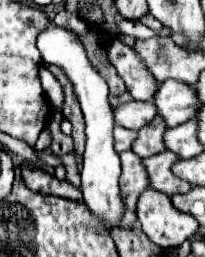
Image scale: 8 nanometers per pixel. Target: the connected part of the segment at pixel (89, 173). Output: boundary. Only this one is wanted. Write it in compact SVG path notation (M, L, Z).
M53 23L37 37L37 47L41 51L41 57L45 63L49 65L59 65L67 77L73 83L75 95L79 97L83 115L85 115L85 123L87 123L87 147L83 153L83 167L81 167L81 191L83 191L83 201L87 203L87 207L93 211L95 217L101 219L101 223L107 229L117 227L117 221L123 215L123 201L119 195L119 175L121 175L121 163L119 163L119 155L113 149L113 109L109 105L109 89L105 79L97 73L97 69L93 69L85 49L79 41L79 37L65 29L58 27Z

